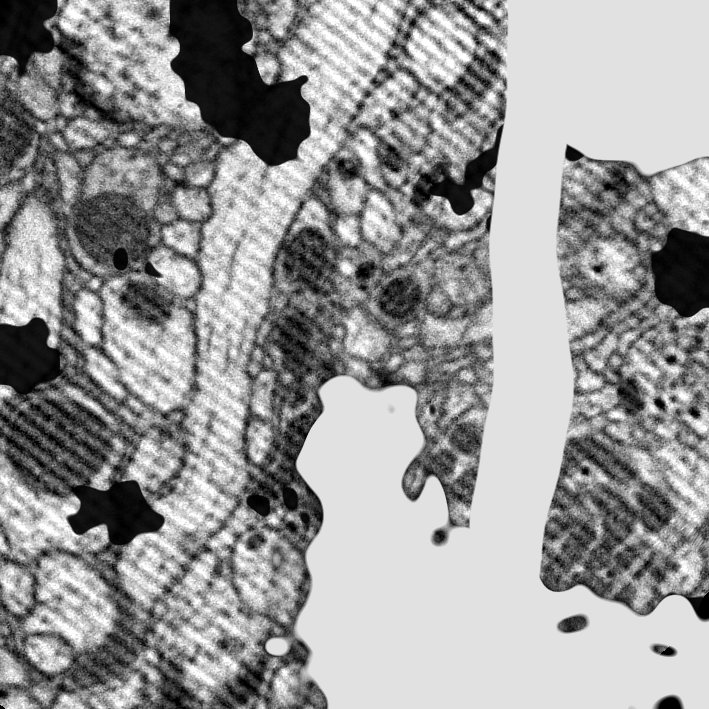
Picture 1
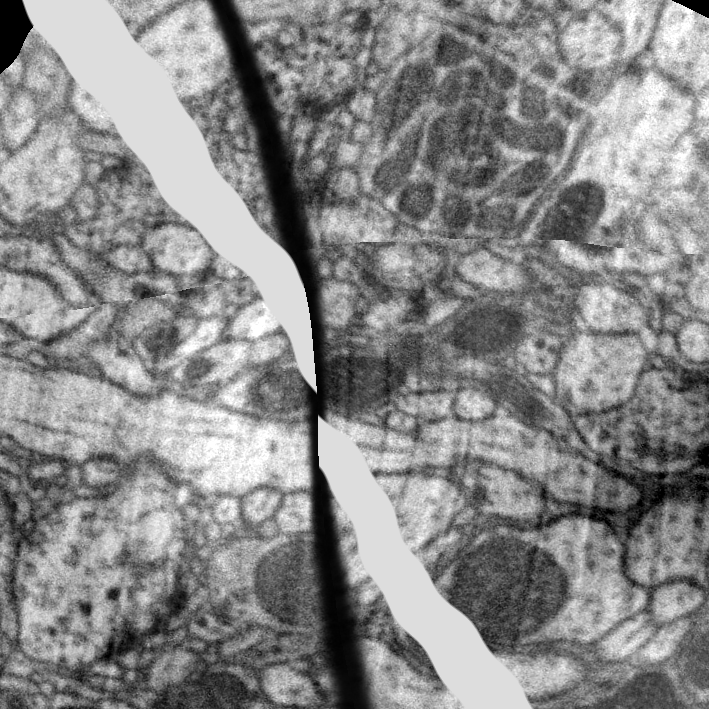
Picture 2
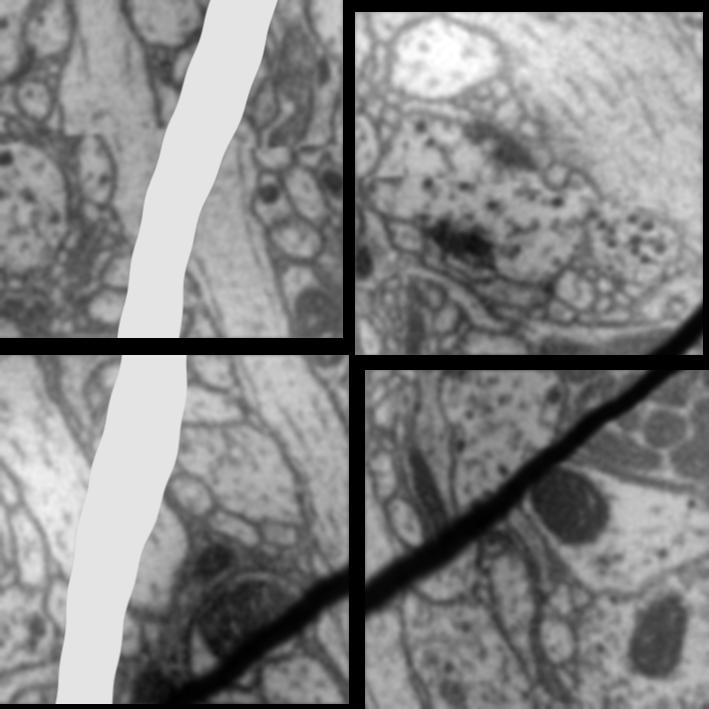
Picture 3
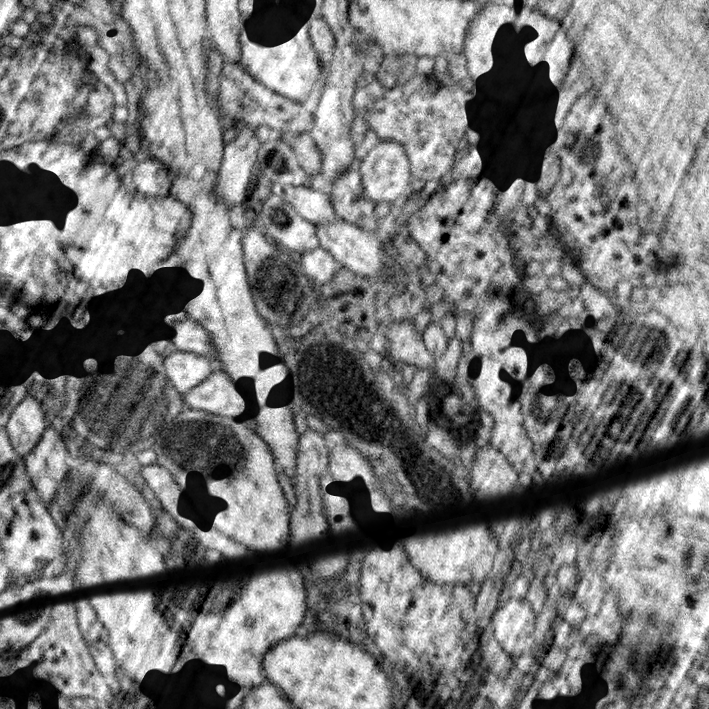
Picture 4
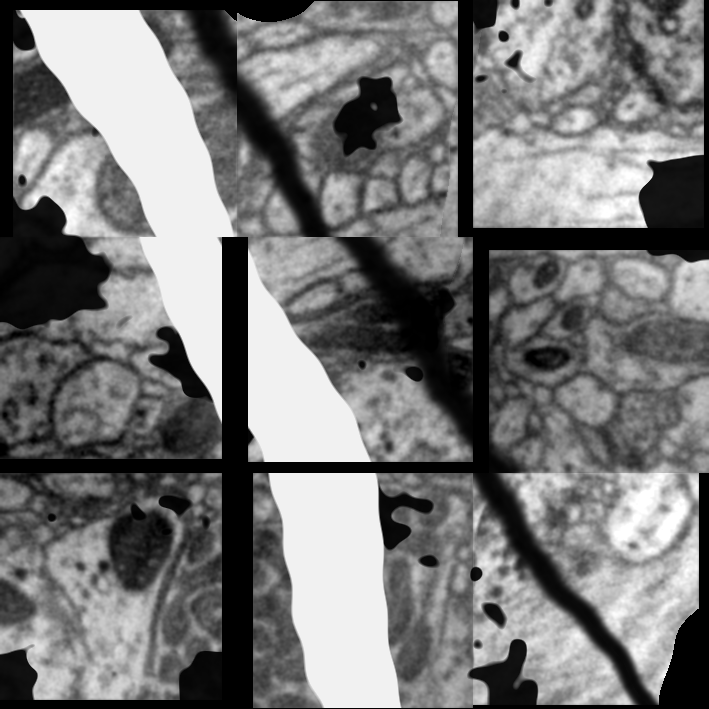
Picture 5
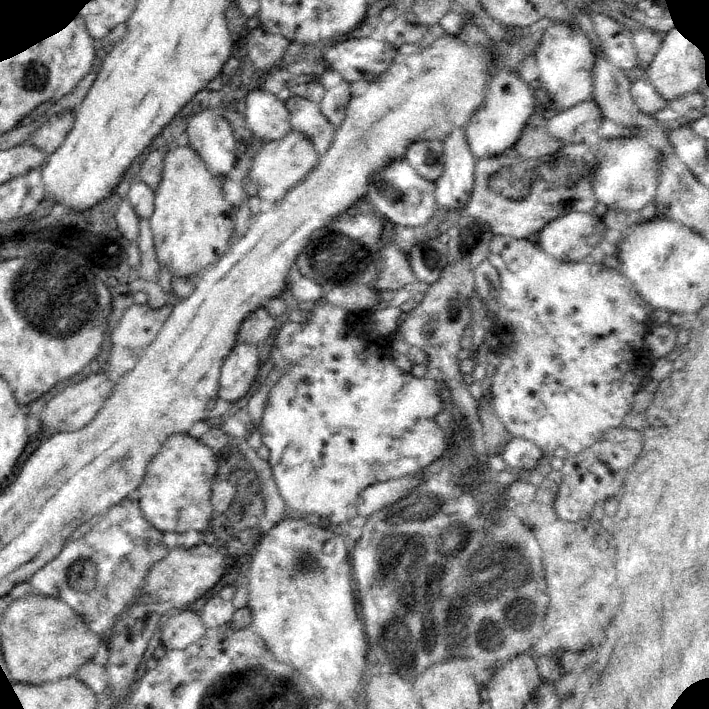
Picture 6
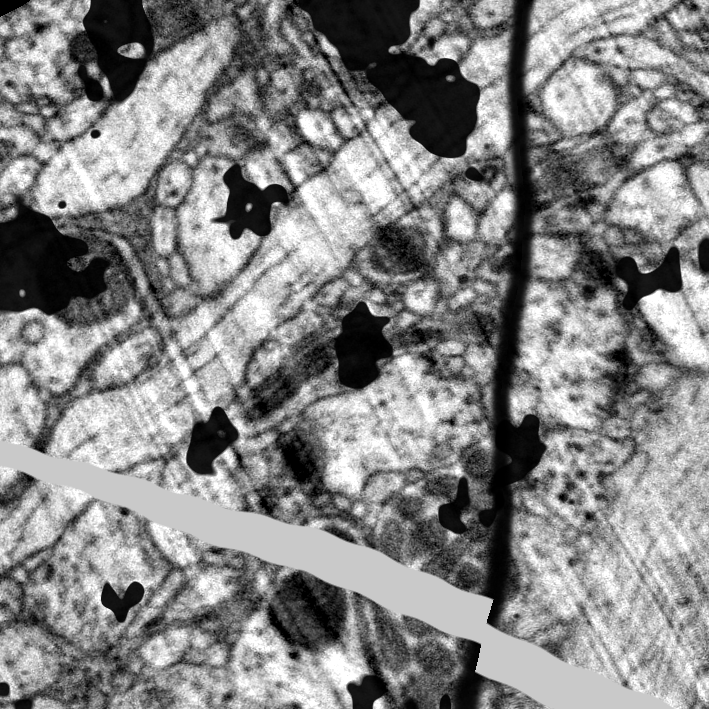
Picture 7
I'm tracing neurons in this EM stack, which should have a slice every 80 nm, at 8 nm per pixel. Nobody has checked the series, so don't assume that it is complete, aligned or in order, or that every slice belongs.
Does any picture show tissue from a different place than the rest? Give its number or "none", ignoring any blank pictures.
none

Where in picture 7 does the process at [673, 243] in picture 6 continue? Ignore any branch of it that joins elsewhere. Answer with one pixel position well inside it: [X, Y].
[678, 301]

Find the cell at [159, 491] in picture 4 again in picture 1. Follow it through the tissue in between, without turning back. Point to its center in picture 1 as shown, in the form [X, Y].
[88, 311]

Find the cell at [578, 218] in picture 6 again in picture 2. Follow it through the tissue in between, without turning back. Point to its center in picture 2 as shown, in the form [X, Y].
[179, 250]

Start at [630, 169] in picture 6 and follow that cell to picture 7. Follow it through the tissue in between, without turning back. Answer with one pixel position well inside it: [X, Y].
[659, 203]

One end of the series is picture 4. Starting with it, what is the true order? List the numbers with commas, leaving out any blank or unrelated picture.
4, 2, 1, 5, 7, 3, 6

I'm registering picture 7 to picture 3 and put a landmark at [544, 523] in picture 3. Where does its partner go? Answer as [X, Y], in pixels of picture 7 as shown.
[273, 586]

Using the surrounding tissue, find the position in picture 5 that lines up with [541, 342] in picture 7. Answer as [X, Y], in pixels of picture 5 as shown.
[544, 468]

